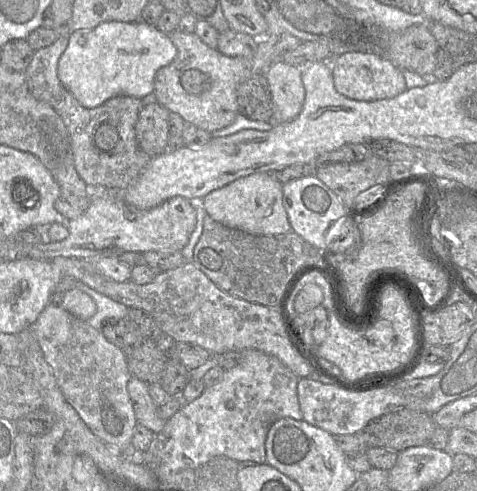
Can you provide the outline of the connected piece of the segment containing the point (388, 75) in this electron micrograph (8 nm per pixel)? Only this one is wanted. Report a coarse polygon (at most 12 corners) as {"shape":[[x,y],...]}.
{"shape":[[375,54],[331,64],[337,92],[358,101],[407,89],[402,70]]}

